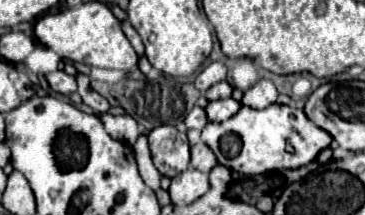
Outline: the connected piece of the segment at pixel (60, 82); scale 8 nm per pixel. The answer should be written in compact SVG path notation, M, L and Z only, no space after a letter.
M53 71L53 73L49 73L49 75L47 75L47 81L49 81L49 85L51 85L53 91L63 93L63 95L67 95L67 97L77 91L77 81L75 81L75 77L67 75L65 71Z

